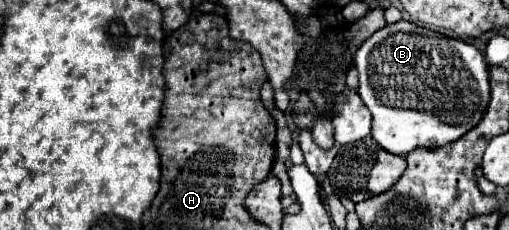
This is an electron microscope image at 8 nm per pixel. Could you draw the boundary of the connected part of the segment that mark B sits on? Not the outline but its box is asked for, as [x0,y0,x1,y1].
[354,20,490,156]

